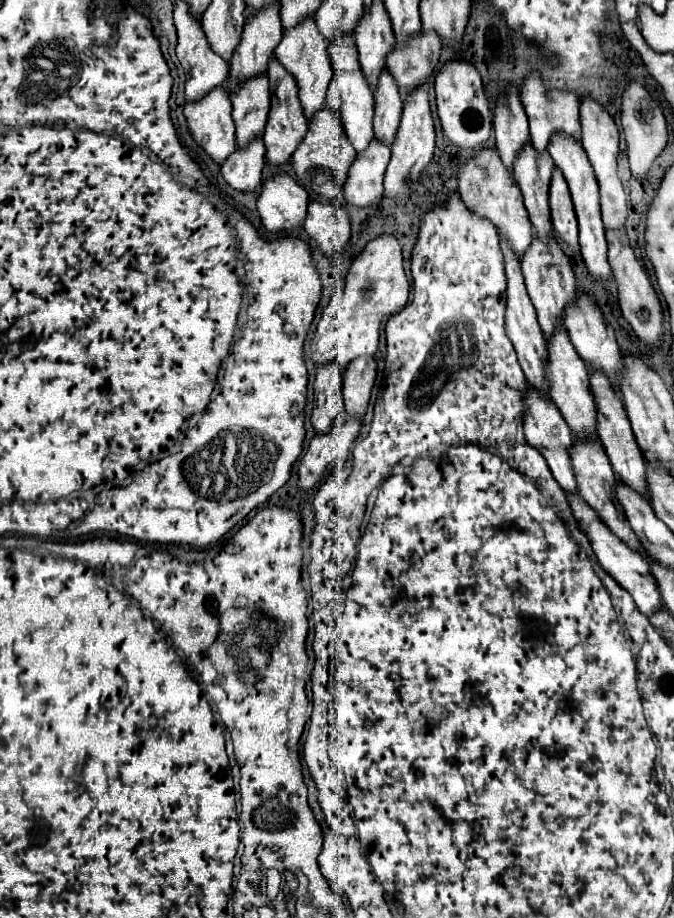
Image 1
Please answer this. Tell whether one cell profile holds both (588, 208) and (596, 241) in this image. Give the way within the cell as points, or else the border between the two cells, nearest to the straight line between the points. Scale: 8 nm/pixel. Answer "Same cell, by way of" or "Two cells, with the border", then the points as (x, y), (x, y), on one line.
Same cell, by way of (588, 236), (595, 243)

